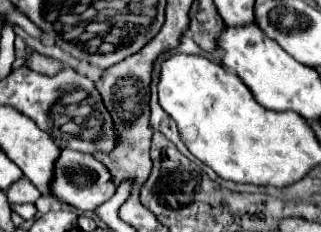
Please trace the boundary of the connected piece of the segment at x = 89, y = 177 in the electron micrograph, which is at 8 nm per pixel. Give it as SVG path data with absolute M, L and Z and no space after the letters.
M72 149L60 151L60 159L56 159L56 171L52 175L52 197L54 199L66 205L72 205L80 211L92 211L104 201L108 201L114 195L114 191L116 187L112 183L110 171L100 161L92 159L92 155L84 155Z

